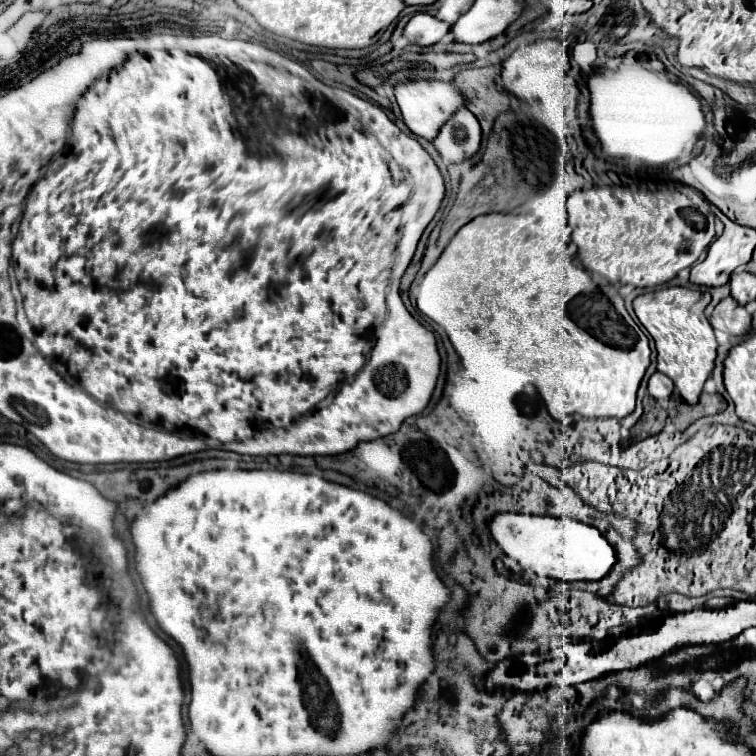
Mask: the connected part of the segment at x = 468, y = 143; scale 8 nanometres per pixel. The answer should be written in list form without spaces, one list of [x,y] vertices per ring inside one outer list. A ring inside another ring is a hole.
[[[461,106],[443,124],[433,144],[441,156],[447,156],[451,162],[461,162],[465,158],[471,158],[479,150],[481,126],[477,118]]]

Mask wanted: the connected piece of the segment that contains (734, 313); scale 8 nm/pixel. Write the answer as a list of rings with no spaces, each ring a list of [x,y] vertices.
[[[731,296],[715,306],[709,322],[715,330],[723,330],[731,336],[745,336],[751,330],[751,314]]]

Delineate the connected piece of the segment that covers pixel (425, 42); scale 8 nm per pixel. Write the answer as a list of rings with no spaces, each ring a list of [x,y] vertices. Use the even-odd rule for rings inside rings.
[[[417,12],[403,28],[403,36],[417,46],[431,46],[441,38],[445,38],[447,32],[449,32],[449,24],[423,12]]]

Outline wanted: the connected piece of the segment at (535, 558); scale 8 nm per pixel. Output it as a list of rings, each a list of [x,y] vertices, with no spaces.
[[[501,512],[489,520],[489,530],[507,556],[539,576],[551,576],[563,582],[601,580],[615,562],[615,550],[603,534],[597,528],[571,518]]]

